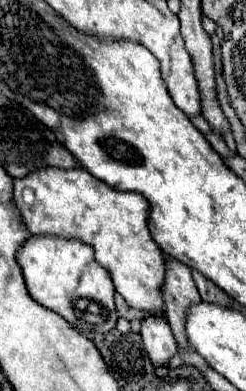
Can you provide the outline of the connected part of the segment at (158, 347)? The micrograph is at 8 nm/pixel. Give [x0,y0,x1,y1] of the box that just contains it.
[140,315,178,367]

